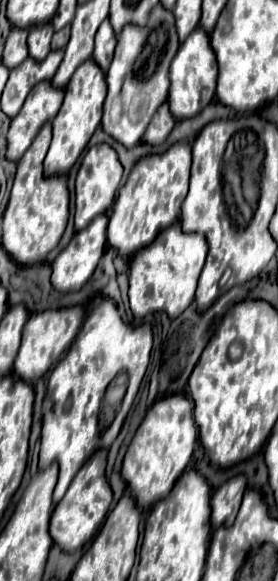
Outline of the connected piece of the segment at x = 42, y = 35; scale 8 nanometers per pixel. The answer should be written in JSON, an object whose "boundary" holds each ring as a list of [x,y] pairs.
{"boundary":[[[46,23],[46,27],[30,27],[30,31],[28,31],[28,51],[30,51],[32,59],[42,61],[48,55],[52,33],[54,33],[54,29],[50,27],[50,23]]]}

